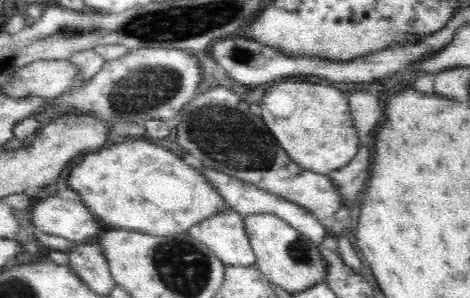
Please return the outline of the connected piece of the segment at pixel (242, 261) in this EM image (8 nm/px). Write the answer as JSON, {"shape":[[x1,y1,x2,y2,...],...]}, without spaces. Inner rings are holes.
{"shape":[[222,209,194,224,188,234,198,243,207,244,226,267,251,267,255,265,255,256,242,218,232,209]]}

